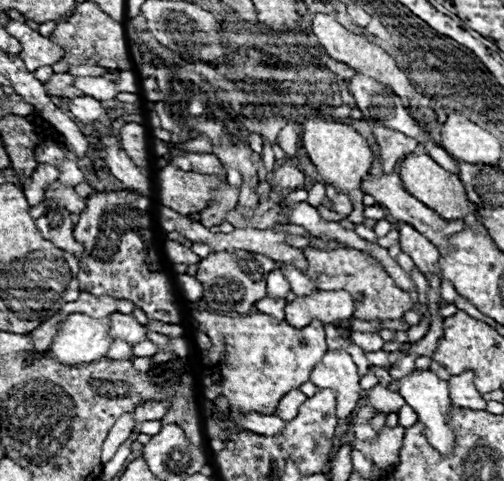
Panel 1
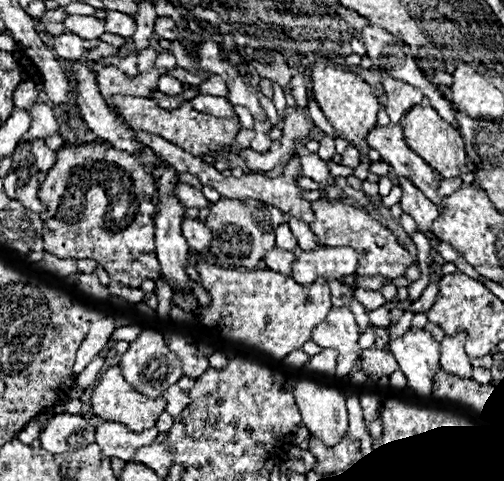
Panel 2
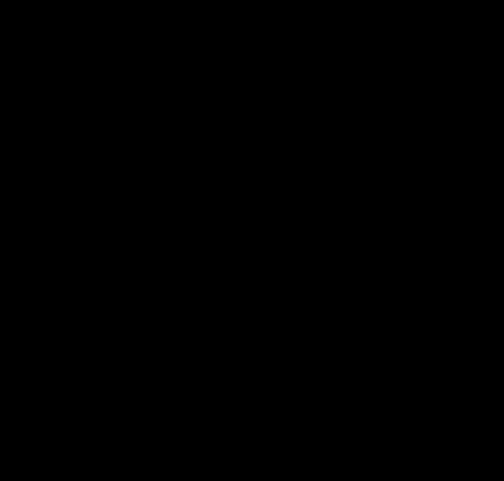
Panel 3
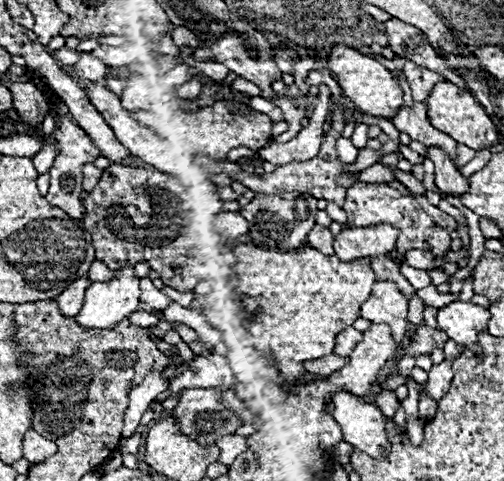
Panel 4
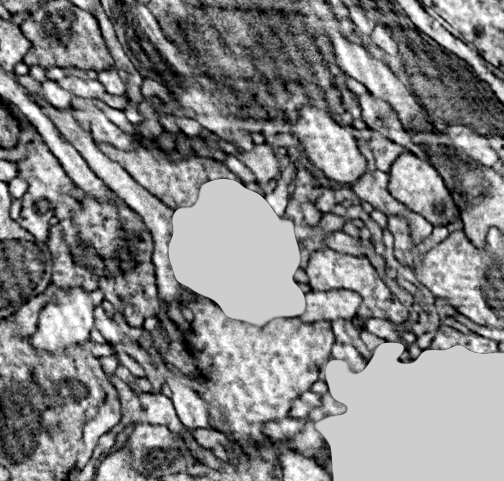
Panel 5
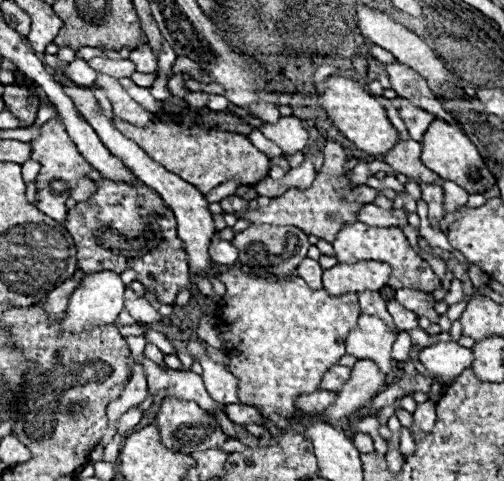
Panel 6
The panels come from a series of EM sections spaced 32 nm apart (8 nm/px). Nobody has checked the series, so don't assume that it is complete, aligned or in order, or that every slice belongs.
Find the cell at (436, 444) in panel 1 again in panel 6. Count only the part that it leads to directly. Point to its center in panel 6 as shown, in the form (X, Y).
(448, 360)

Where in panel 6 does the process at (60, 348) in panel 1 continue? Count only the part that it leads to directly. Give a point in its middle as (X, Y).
(99, 300)

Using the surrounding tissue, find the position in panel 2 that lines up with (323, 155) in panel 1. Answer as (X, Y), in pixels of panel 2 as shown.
(333, 105)

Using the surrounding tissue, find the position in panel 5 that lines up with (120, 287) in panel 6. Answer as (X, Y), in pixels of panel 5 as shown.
(91, 305)

